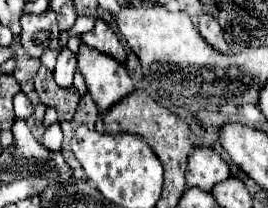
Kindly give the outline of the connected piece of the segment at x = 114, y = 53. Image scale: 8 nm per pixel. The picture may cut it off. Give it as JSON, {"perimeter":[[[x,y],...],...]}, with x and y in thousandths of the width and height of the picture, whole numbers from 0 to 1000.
{"perimeter":[[[354,96],[354,135],[325,163],[302,163],[302,212],[354,231],[384,260],[407,260],[437,298],[466,298],[466,240],[459,240],[451,192],[384,96]]]}

